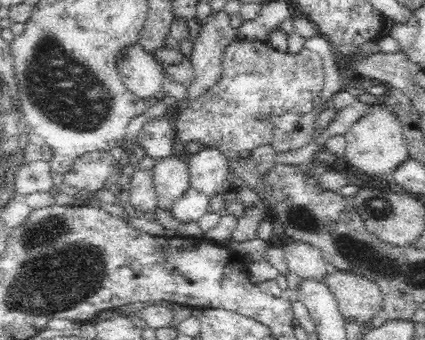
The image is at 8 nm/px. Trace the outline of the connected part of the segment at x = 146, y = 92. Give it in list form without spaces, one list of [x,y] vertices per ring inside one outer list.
[[[133,43],[117,53],[117,67],[125,85],[137,99],[162,95],[163,70],[153,52]]]

